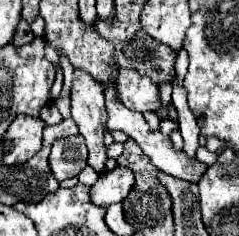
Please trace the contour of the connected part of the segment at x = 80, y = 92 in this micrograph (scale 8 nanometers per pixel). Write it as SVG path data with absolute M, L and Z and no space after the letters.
M75 72L73 76L75 80L71 88L71 114L89 148L89 166L97 174L103 174L107 160L107 148L103 144L103 132L107 122L103 86L93 78L85 76L85 72Z

